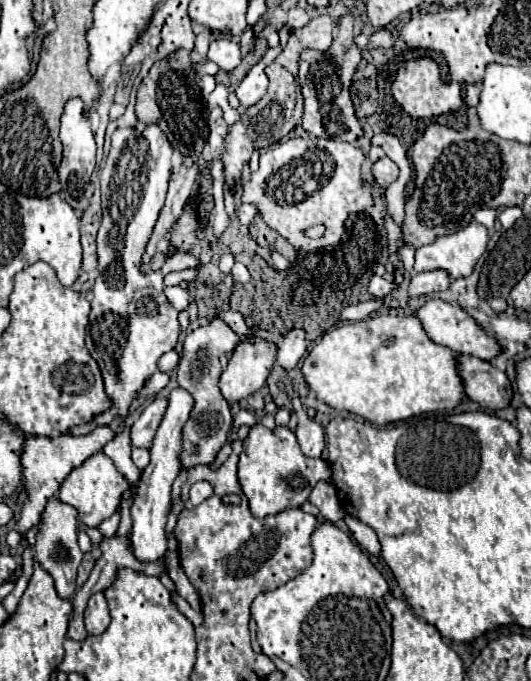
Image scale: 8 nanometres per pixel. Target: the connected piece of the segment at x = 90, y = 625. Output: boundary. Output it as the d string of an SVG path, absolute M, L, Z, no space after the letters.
M94 594L88 600L86 612L84 612L84 622L86 622L88 634L102 634L108 628L110 612L108 612L108 604L106 604L104 594Z

